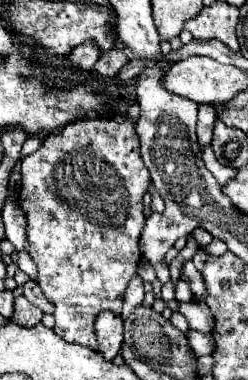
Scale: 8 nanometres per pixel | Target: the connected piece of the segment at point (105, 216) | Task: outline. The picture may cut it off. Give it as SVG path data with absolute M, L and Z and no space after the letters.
M78 118L76 122L66 124L62 130L48 134L48 138L44 140L44 144L40 146L40 150L36 150L34 154L26 156L22 160L22 190L18 192L18 204L26 214L28 220L28 254L32 256L38 276L36 276L36 284L40 284L44 296L54 304L54 318L56 318L56 326L54 332L64 338L66 342L78 342L78 344L88 344L92 350L98 350L98 342L96 342L96 334L94 334L94 320L98 318L98 314L102 310L118 310L118 314L122 312L122 300L124 300L124 290L128 286L128 282L136 276L136 264L140 262L140 248L138 248L138 240L140 240L140 232L146 224L146 218L142 214L142 196L148 190L150 184L150 172L146 170L142 158L140 158L140 140L138 134L134 130L134 122L124 118L124 120L114 120L114 118Z

